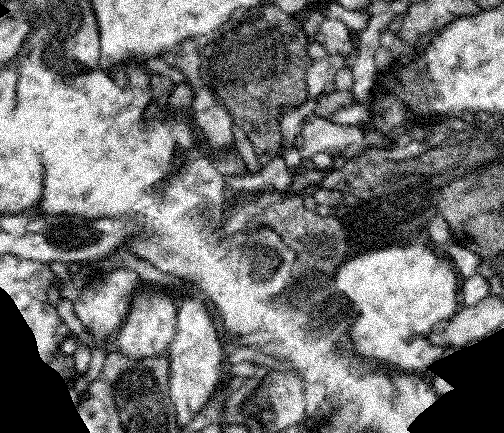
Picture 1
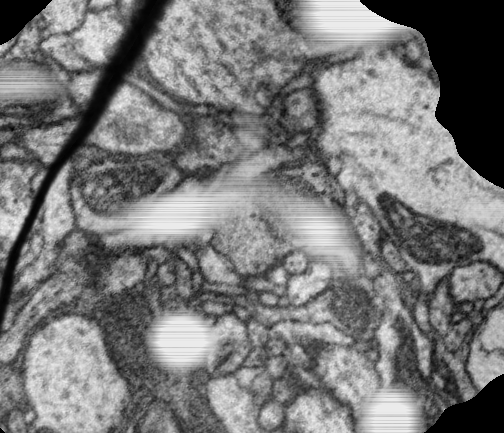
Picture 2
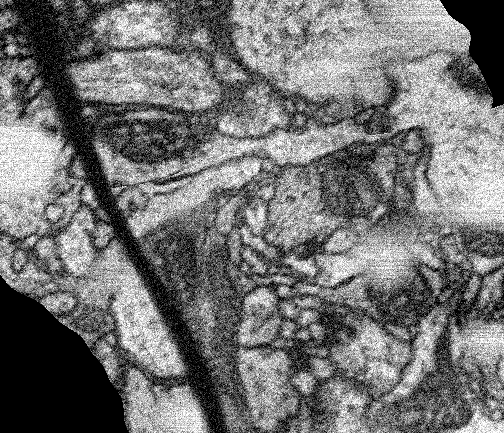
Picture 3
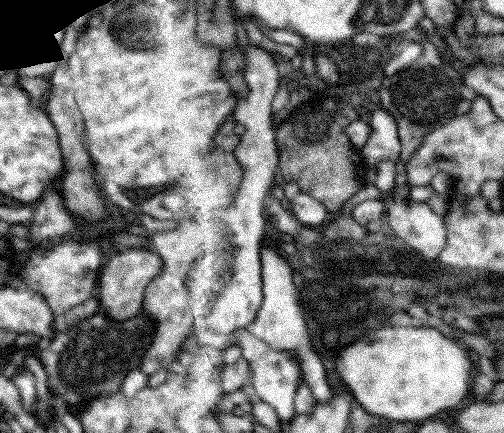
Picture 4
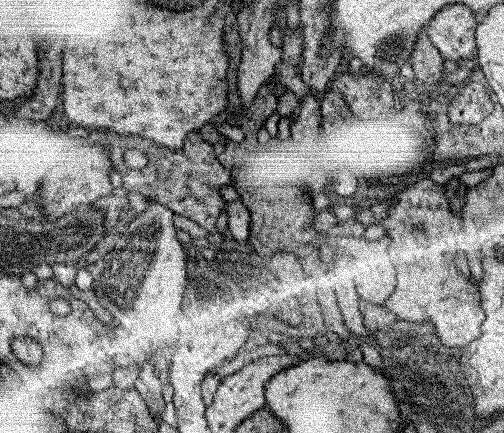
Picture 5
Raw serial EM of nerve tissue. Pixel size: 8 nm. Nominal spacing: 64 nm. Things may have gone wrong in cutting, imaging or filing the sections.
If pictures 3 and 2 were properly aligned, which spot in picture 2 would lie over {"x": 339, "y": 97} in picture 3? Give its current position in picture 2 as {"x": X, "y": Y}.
{"x": 284, "y": 116}

